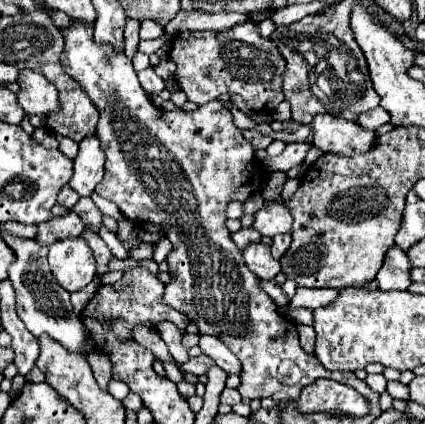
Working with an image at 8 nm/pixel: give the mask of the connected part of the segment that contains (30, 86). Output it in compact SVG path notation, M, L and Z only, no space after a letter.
M24 69L20 71L18 85L18 103L28 115L46 115L58 109L58 91L42 73Z

